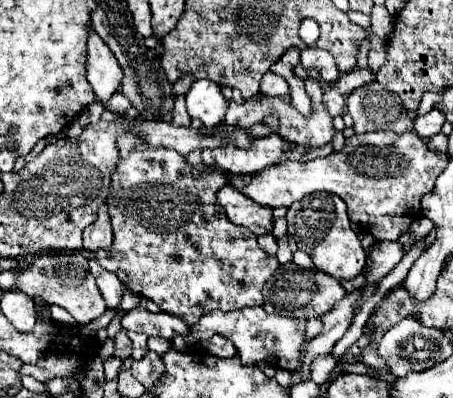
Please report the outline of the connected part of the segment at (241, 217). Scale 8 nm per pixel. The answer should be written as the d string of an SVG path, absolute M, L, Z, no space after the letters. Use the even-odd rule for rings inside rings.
M223 186L217 192L217 200L233 224L245 226L257 236L269 234L273 230L273 210L269 206L257 206L235 186Z

